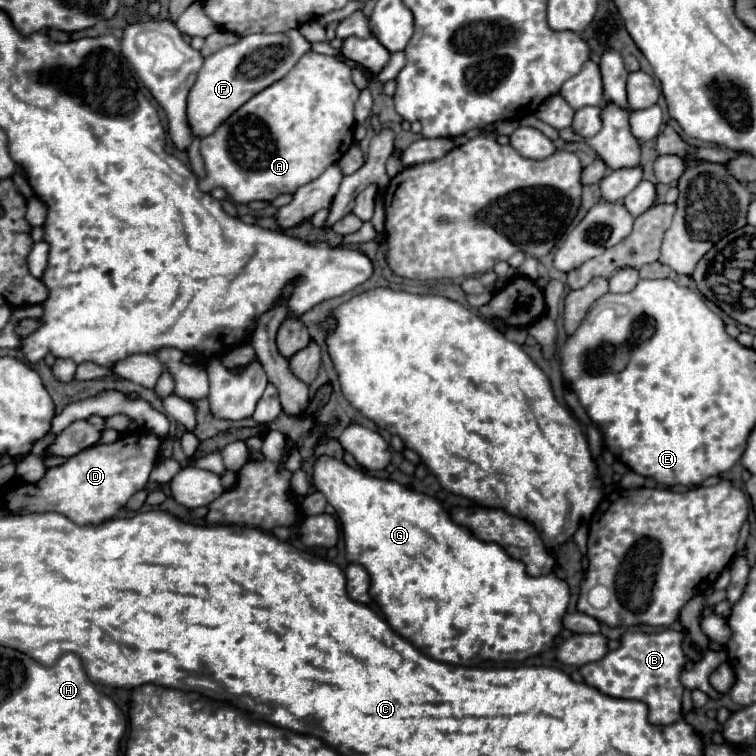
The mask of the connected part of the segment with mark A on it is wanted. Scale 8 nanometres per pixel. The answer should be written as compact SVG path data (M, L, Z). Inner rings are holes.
M308 52L296 66L266 90L258 92L244 106L240 106L228 120L224 120L214 134L200 140L200 154L204 160L206 176L202 186L224 188L234 202L248 204L254 200L274 200L280 194L292 194L296 188L318 178L332 162L338 162L340 156L354 142L354 102L358 100L358 88L352 82L352 70L332 56Z

